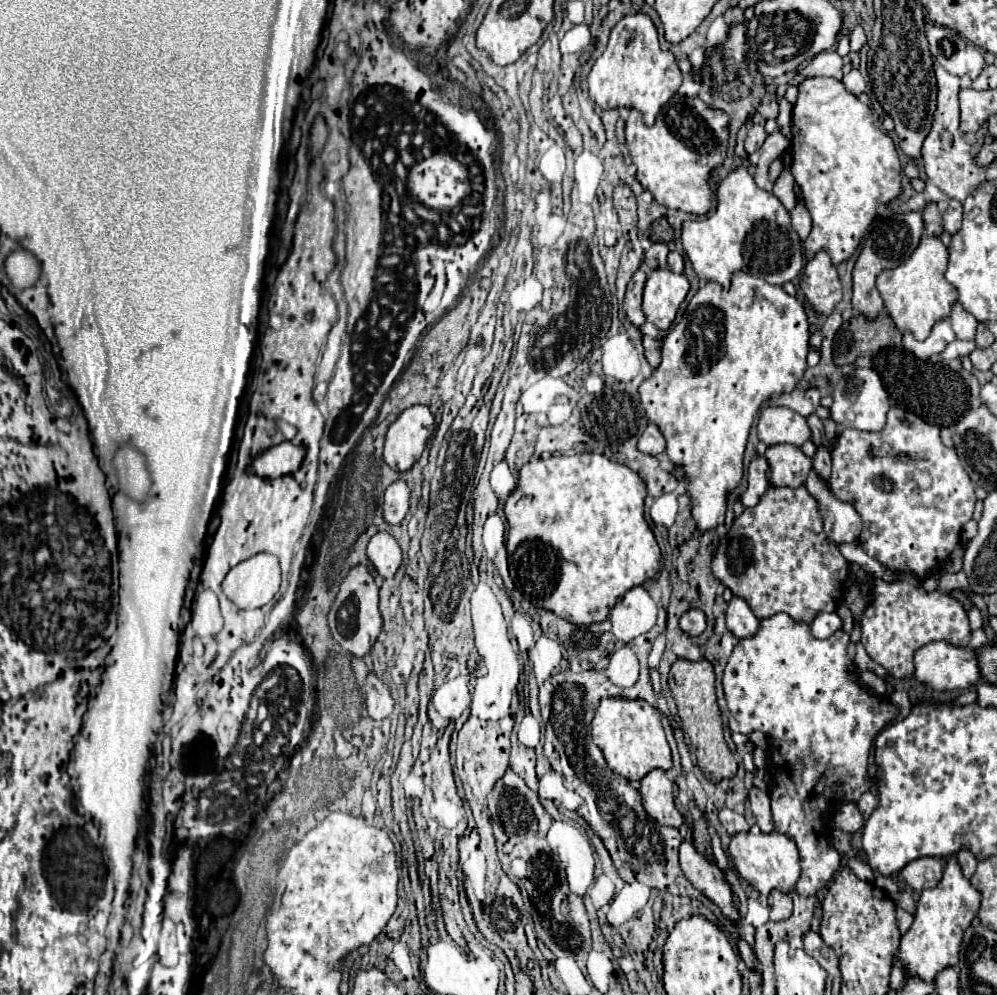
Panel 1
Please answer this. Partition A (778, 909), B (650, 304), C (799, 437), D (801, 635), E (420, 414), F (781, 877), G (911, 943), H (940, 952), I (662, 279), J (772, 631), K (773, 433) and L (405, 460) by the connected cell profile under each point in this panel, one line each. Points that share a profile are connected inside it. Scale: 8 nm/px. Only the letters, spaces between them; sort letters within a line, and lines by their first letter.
A
B I
C K
D J
E L
F
G H

